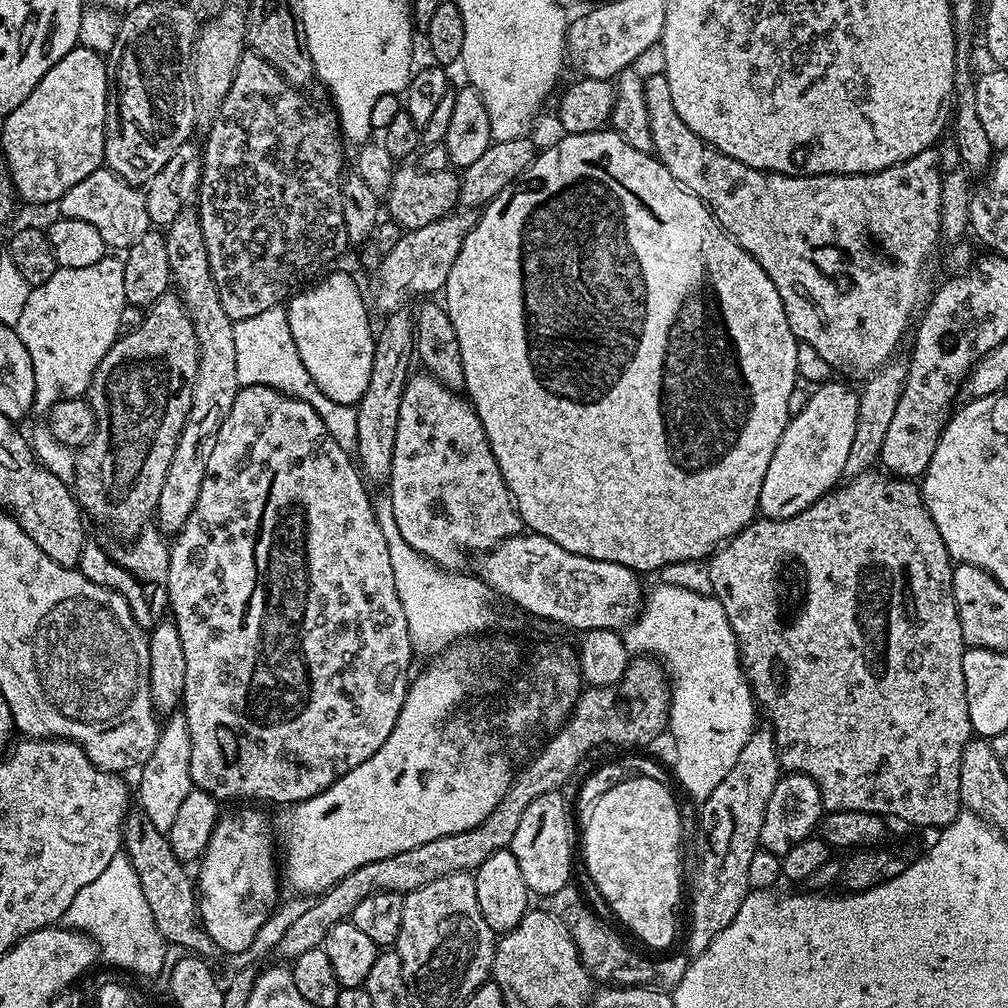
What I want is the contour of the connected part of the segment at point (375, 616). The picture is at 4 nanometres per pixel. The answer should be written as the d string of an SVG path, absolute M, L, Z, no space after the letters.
M266 386L241 387L240 393L236 395L234 406L230 406L230 414L222 422L222 426L217 430L210 447L207 449L208 461L206 462L206 478L202 478L202 491L198 493L198 506L186 518L184 529L175 537L170 548L168 557L168 606L170 609L170 619L178 626L178 635L182 637L182 651L186 653L186 686L184 687L184 703L182 711L186 718L186 726L190 734L190 778L193 785L211 796L217 801L224 800L248 800L244 802L256 802L252 800L273 800L276 804L291 806L300 804L304 800L314 798L322 790L326 790L338 778L350 774L354 766L362 766L378 750L382 750L382 742L390 738L390 730L394 730L394 722L398 722L398 714L404 705L404 693L406 691L406 679L404 675L408 672L408 663L414 657L410 630L406 626L406 613L402 611L402 602L398 602L398 589L394 586L394 569L390 567L390 550L386 547L386 538L382 535L382 526L378 526L376 509L373 497L368 497L368 492L364 489L365 477L358 467L357 461L334 438L330 438L330 430L326 430L326 422L314 414L314 406L306 402L296 400L292 396L285 396L283 392L267 388Z

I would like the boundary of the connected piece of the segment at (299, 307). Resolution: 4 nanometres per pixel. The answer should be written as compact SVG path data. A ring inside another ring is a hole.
M331 272L327 273L329 276L325 280L317 279L308 286L313 288L305 287L287 301L288 325L290 334L294 334L294 346L298 346L298 358L302 358L302 366L310 370L310 378L318 382L318 390L322 390L326 398L334 398L334 402L355 406L359 404L362 394L366 394L370 370L374 366L374 327L372 328L371 322L368 321L370 308L366 303L365 293L364 296L360 293L359 286L346 273Z

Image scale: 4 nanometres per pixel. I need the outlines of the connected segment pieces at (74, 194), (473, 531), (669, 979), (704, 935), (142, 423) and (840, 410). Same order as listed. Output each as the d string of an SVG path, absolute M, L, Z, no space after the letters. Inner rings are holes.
M107 166L94 170L78 186L70 186L66 194L58 201L59 215L63 218L78 218L78 222L90 222L90 226L102 234L105 245L112 250L126 250L142 234L150 230L150 221L146 212L146 198L135 184L128 184ZM120 248L120 249L116 249Z
M413 375L409 379L408 385L404 387L404 393L402 394L402 406L398 414L397 438L393 446L392 468L389 470L386 479L386 484L389 484L389 488L386 488L386 495L392 500L394 522L398 522L398 530L402 533L402 538L406 538L406 542L414 550L418 550L418 554L422 554L428 560L433 560L435 564L439 564L444 569L452 570L457 567L455 564L460 560L459 552L480 552L479 554L484 554L495 548L496 545L501 544L503 540L509 540L511 536L521 535L522 521L519 512L516 511L512 494L508 491L506 482L502 478L502 470L498 470L494 450L486 438L486 430L478 418L476 409L461 393L450 391L430 375L419 375Z
M569 882L561 890L545 897L545 911L554 914L570 930L571 940L580 952L580 960L591 975L600 982L611 982L621 987L657 987L661 991L674 990L690 963L685 954L652 961L632 950L627 942L584 900L575 883Z
M768 726L752 731L742 754L734 767L718 786L714 794L705 798L698 808L700 832L700 865L696 868L696 889L692 892L692 909L688 912L689 957L702 954L730 922L742 906L750 891L748 887L750 862L760 847L762 818L766 818L766 802L774 794L774 786L782 775L780 756L776 752L776 737Z
M169 290L151 305L138 330L123 333L98 362L94 378L90 382L86 399L94 410L96 429L88 443L76 452L74 495L85 517L97 520L101 529L117 538L135 538L153 519L158 506L158 494L162 494L162 482L170 470L170 458L174 458L174 446L186 426L190 414L194 382L198 374L198 342L192 320L184 303L175 291Z
M836 383L819 385L811 393L802 414L789 419L778 450L774 450L774 458L770 458L766 478L762 478L758 509L761 517L779 521L790 518L828 495L837 487L836 479L844 476L850 442L854 442L860 397L846 385Z

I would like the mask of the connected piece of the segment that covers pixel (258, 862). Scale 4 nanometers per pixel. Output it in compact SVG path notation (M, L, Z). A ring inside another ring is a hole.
M255 807L245 808L248 808L245 812L232 812L229 816L227 813L216 821L204 855L198 861L200 873L195 873L194 876L201 925L221 953L224 951L239 954L246 950L250 942L254 942L254 934L262 930L262 926L278 907L276 895L280 892L281 881L278 879L278 840L274 835L274 824L262 813L255 812L252 809Z

